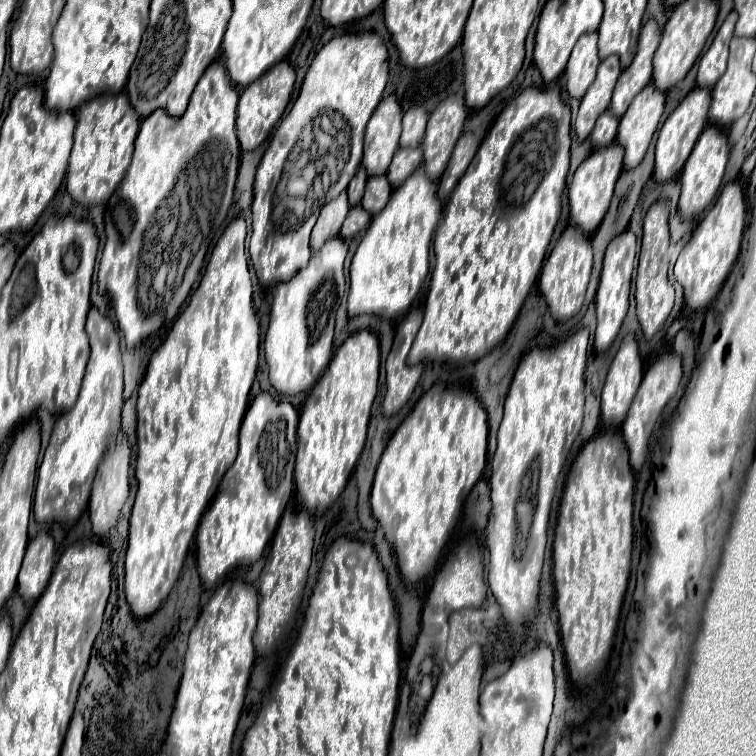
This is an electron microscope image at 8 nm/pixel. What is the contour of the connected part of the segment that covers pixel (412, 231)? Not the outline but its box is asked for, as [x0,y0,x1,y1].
[348,167,442,319]

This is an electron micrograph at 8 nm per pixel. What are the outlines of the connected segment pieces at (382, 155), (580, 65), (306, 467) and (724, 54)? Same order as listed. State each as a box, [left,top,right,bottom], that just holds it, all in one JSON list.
[[362,95,402,175],[564,33,600,99],[294,331,380,515],[698,11,738,89]]

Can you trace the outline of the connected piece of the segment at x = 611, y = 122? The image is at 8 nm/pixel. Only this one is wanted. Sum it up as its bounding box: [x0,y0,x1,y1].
[590,111,618,147]

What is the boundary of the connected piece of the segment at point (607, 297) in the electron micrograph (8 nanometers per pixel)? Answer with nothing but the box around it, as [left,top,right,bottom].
[594,231,636,353]

